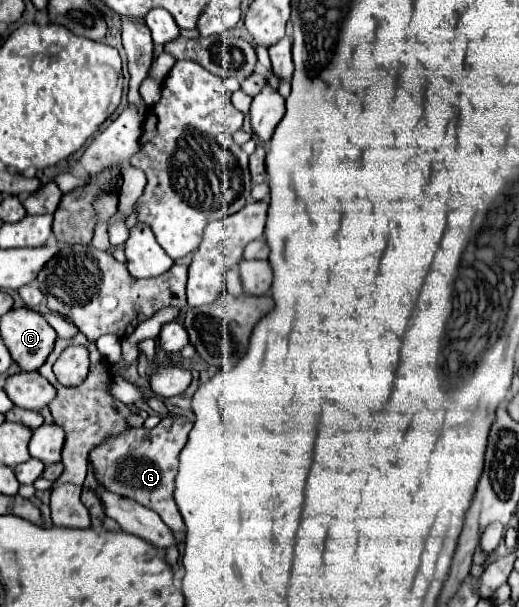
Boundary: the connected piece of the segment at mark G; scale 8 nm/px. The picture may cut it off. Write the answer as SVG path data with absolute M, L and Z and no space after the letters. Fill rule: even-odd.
M169 414L151 430L143 428L143 426L127 428L119 436L105 438L99 446L95 446L91 450L91 456L89 456L93 470L95 470L95 478L107 490L111 490L119 496L131 498L131 500L139 502L141 506L157 512L173 532L183 532L185 524L183 524L179 508L173 500L173 492L175 492L175 474L177 474L177 464L179 464L179 452L183 450L191 428L193 428L193 424L187 418Z

